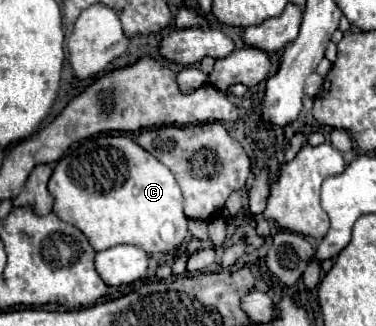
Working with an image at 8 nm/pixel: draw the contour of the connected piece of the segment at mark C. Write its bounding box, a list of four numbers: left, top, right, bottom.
[49,135,189,253]

